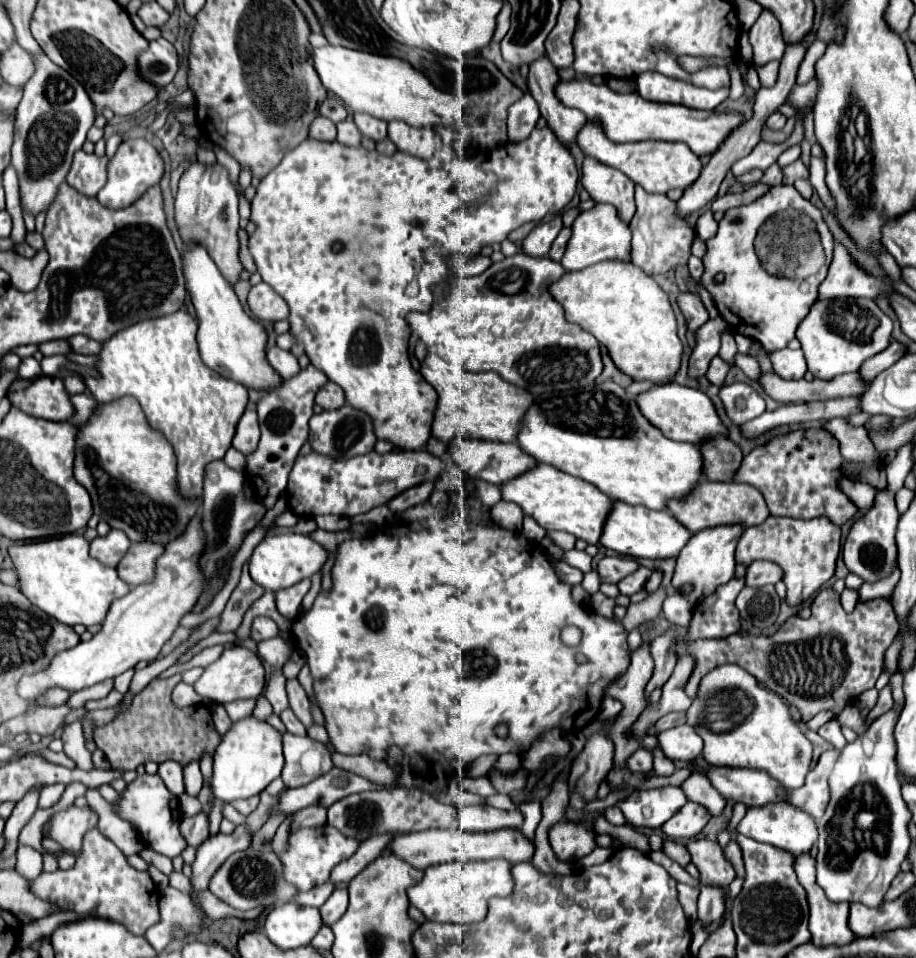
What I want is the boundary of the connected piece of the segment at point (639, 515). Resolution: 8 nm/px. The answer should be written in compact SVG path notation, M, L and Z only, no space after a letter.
M613 500L613 508L605 518L603 532L599 542L605 548L611 548L619 554L631 558L677 558L681 548L689 542L691 532L681 526L667 510L649 510L645 506L631 506L619 500Z

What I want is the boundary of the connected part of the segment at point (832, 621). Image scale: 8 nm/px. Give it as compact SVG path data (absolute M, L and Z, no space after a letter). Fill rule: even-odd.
M821 588L811 604L811 616L807 620L791 616L771 636L733 634L725 640L693 642L689 648L679 644L677 656L689 650L697 658L693 676L685 686L691 698L697 698L699 682L707 672L723 664L737 664L753 674L759 684L795 706L803 722L809 722L821 710L833 710L837 718L847 704L875 686L883 670L885 650L891 646L897 632L899 622L887 598L859 602L855 610L847 614L839 604L839 594L833 588Z

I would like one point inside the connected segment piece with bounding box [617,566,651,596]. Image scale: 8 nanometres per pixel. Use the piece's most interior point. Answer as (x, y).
(635, 582)

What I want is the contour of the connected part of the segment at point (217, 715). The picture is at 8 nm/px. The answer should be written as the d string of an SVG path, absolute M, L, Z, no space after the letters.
M219 704L219 706L215 706L215 712L213 712L213 722L215 722L215 726L217 726L217 730L219 730L219 734L223 734L229 726L231 726L231 720L229 720L229 716L227 716L227 712L225 712L225 708Z

